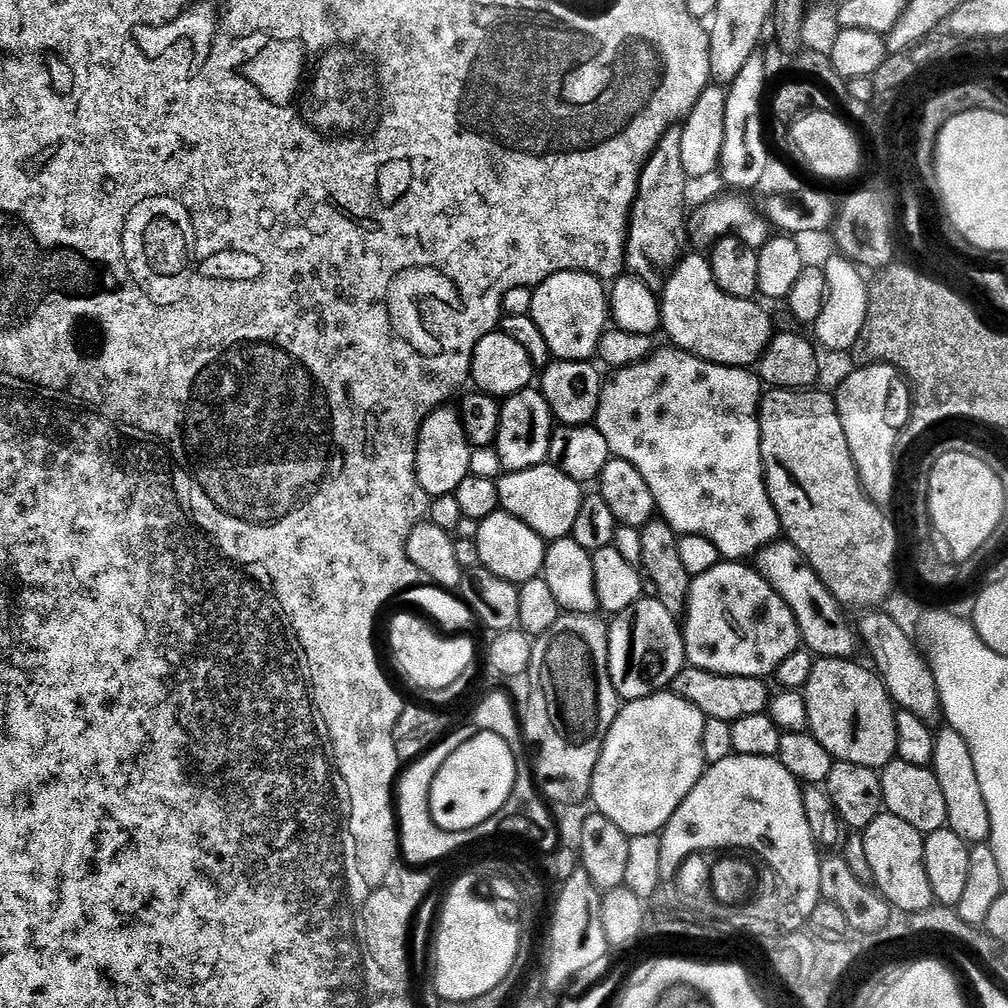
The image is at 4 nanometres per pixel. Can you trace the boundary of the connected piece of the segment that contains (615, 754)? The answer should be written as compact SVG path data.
M672 690L627 701L616 716L614 726L610 726L606 734L602 754L594 770L590 800L596 803L593 804L595 811L610 818L610 822L614 822L614 826L618 826L618 830L625 832L629 838L654 836L663 832L670 818L674 818L678 806L682 806L690 790L694 790L696 783L704 777L706 765L702 738L705 719L698 706L686 702Z

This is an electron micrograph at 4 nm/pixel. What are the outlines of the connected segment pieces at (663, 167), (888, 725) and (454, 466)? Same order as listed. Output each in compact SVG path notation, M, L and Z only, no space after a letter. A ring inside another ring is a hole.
M669 132L660 140L640 177L640 190L629 221L628 250L625 253L627 271L633 277L638 276L654 294L663 291L680 260L677 234L682 234L687 227L688 184L690 178L682 163L680 133Z
M826 656L813 663L810 682L802 690L808 726L833 761L883 770L898 756L894 743L898 709L875 671L867 663L855 664L854 661L852 658L839 660Z
M441 406L434 409L422 422L416 443L416 481L430 498L453 495L463 480L473 471L474 449L468 441L460 413L455 407Z

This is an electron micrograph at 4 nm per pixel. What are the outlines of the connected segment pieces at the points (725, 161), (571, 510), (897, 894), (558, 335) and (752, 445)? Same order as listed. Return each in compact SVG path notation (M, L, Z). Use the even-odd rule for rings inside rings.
M760 54L752 56L741 76L727 89L728 105L724 121L726 122L726 138L724 139L724 149L720 159L719 175L724 175L724 180L729 184L732 190L751 190L758 189L762 176L766 174L766 166L770 159L768 153L768 140L764 137L764 104L766 108L766 96L764 100L764 91L768 88L768 68L764 65L764 60Z
M545 462L530 470L504 472L501 479L495 481L499 507L514 518L526 522L546 542L567 540L578 522L578 512L582 510L585 489L574 478L562 474L555 464Z
M881 812L870 826L863 829L866 858L870 862L870 870L874 870L876 879L874 888L893 909L906 912L921 912L933 907L934 897L930 878L924 865L925 833L914 830L910 822L902 822L893 812Z
M559 272L546 282L537 284L532 289L532 320L542 330L542 338L546 338L546 346L550 346L553 357L558 360L591 361L599 350L599 340L610 324L609 293L605 281L599 276L591 276L588 272Z
M675 346L657 347L652 355L637 362L615 369L612 377L604 380L604 389L598 402L594 427L606 438L609 453L617 460L630 462L642 478L646 478L646 486L650 486L650 494L654 494L654 502L659 519L665 520L680 536L701 536L710 538L714 546L718 546L721 557L728 562L744 562L755 557L760 549L765 548L773 540L781 539L780 519L772 505L768 493L768 484L764 480L764 455L760 441L760 401L762 399L762 381L755 371L748 368L731 368L725 364L711 364L708 360L698 358L694 354L684 352Z

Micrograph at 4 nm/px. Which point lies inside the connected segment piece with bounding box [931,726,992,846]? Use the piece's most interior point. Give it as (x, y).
(968, 816)

